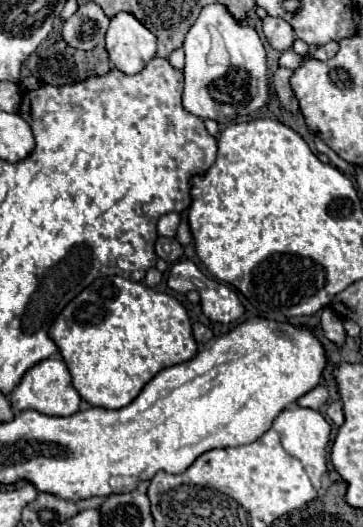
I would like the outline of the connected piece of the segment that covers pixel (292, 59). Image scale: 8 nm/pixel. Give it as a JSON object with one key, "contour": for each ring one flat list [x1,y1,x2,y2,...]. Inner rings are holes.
{"contour":[[285,51,283,55,281,55,281,59,279,59,279,65,281,67,289,67,289,69,295,69,295,67,301,67,301,63,305,61,305,57,301,57,301,55,297,55,295,51]]}

